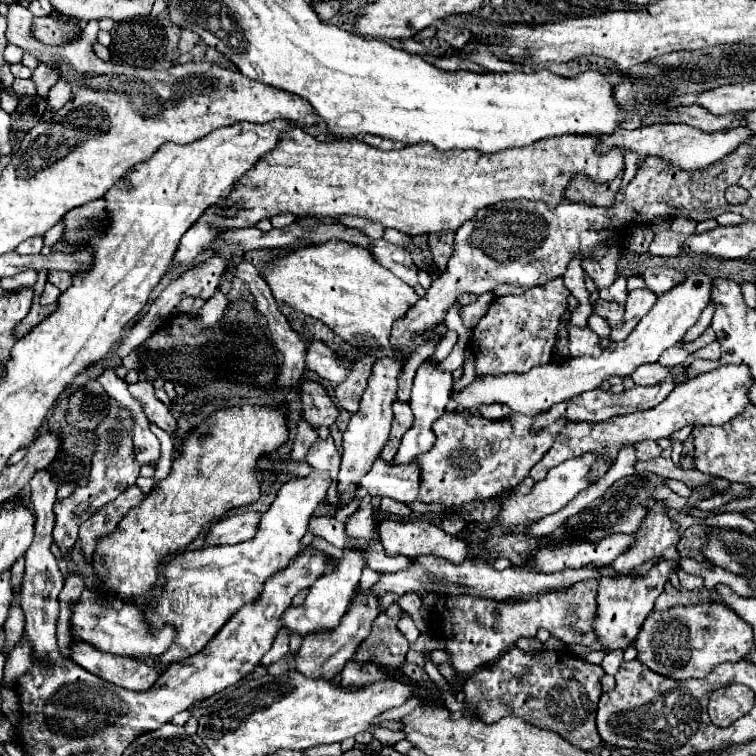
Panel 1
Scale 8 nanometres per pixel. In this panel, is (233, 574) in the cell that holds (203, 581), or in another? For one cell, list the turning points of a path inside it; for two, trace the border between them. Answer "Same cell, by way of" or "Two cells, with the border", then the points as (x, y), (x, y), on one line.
Same cell, by way of (228, 574)

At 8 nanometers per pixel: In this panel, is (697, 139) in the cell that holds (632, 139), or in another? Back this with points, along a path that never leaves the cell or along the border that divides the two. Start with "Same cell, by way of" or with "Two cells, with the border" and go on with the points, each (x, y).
Same cell, by way of (643, 146), (694, 144)

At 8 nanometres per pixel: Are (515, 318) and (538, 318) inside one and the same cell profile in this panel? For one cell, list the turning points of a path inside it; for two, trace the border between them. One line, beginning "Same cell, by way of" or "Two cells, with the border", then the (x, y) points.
Same cell, by way of (518, 307), (532, 307), (535, 319)

